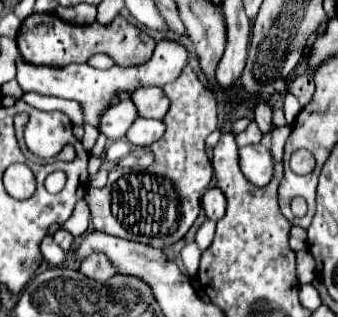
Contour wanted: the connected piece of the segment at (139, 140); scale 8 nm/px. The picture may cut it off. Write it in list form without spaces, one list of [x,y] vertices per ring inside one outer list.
[[[138,117],[132,127],[126,133],[126,139],[134,145],[134,147],[150,147],[154,141],[158,141],[162,137],[162,133],[166,131],[164,121],[158,119],[144,119]]]

